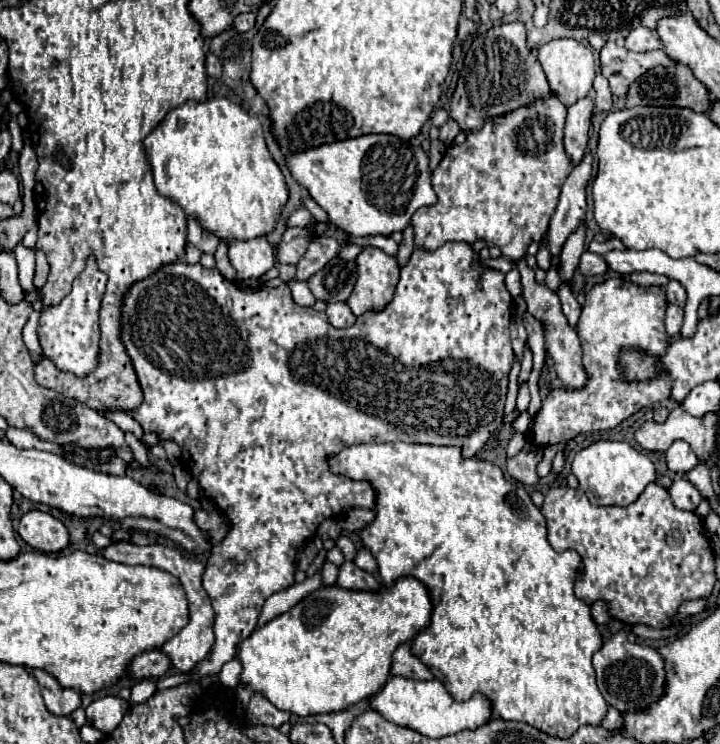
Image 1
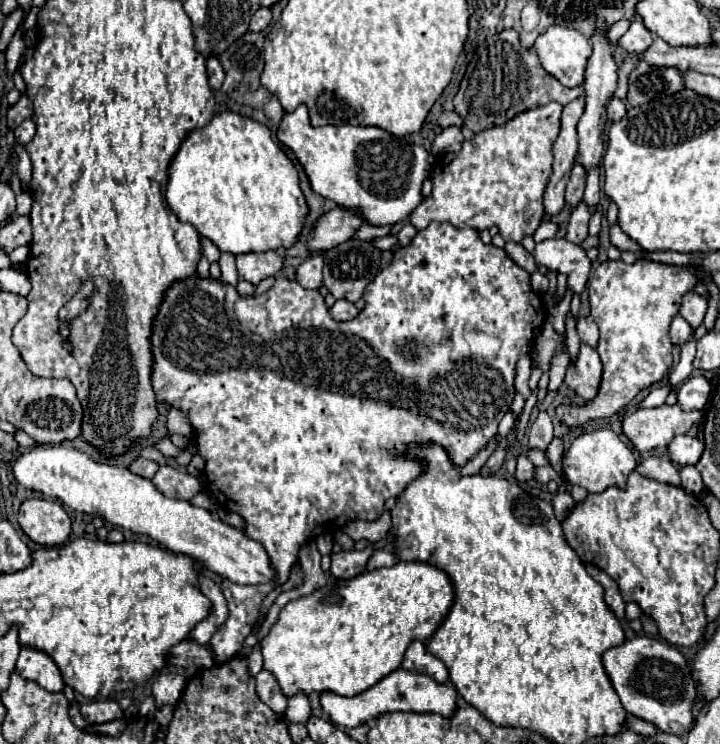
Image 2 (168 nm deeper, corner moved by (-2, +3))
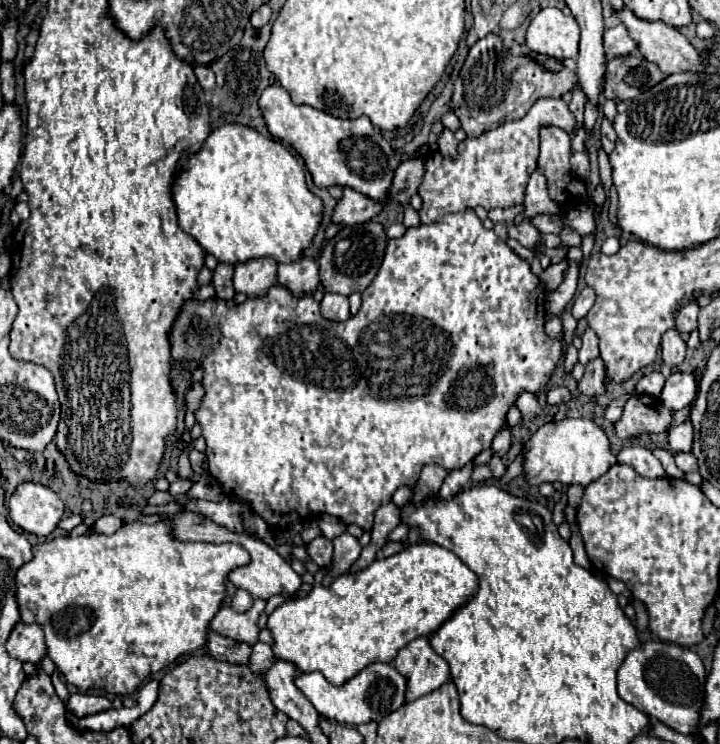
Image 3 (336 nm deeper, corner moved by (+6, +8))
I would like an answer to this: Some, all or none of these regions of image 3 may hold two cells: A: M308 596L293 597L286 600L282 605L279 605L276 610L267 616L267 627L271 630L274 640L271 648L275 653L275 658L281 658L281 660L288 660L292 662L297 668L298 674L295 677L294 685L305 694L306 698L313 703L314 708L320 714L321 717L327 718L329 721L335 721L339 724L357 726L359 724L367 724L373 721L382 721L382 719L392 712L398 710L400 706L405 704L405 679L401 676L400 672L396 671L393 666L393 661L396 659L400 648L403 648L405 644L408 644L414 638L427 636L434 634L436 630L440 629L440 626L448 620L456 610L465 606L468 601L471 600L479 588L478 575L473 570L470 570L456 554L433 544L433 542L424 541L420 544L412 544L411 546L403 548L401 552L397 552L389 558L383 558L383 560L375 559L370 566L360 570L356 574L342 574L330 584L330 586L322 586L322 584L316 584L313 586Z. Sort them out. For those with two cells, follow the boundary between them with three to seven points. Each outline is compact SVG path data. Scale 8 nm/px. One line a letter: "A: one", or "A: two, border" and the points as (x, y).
A: two, border (392, 663), (381, 661), (368, 663), (338, 685), (331, 683), (316, 670), (298, 673)

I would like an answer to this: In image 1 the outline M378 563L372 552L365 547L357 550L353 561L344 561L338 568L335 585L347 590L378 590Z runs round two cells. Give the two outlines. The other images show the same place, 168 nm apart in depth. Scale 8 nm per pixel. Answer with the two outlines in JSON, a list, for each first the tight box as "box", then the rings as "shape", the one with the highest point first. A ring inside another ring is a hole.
[{"box":[353,547,378,576],"shape":[[[365,547],[357,550],[357,554],[353,559],[354,563],[358,568],[361,568],[365,572],[369,572],[372,576],[378,576],[378,563],[374,558],[372,552],[367,550]]]},{"box":[335,561,381,590],"shape":[[[344,561],[338,568],[335,585],[347,590],[378,590],[381,581],[378,576],[358,568],[354,561]]]}]

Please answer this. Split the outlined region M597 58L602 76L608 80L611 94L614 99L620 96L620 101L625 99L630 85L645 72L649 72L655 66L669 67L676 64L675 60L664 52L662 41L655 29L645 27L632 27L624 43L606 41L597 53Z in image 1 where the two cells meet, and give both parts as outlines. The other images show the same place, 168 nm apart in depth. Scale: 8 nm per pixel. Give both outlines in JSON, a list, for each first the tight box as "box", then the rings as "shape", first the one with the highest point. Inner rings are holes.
[{"box":[623,27,663,53],"shape":[[[632,27],[623,44],[627,50],[638,53],[663,49],[662,41],[655,29],[645,27]]]},{"box":[597,41,675,101],"shape":[[[606,41],[597,53],[601,73],[608,80],[611,94],[614,99],[623,101],[630,85],[645,72],[655,66],[669,67],[675,65],[675,60],[668,57],[664,49],[651,52],[631,52],[623,43]]]}]

